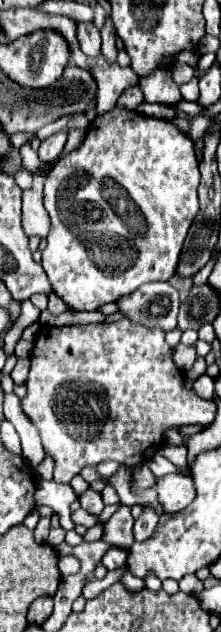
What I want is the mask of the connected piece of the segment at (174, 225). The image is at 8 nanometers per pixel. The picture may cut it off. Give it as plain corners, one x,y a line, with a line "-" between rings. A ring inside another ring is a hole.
121,107
97,115
81,145
59,159
45,179
45,209
51,215
51,231
41,265
57,297
75,311
97,311
105,303
131,295
143,283
169,281
177,271
183,241
199,211
197,187
199,161
193,141
171,121
-
83,231
113,237
79,235

